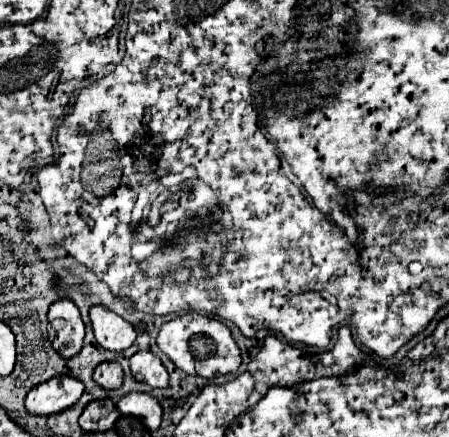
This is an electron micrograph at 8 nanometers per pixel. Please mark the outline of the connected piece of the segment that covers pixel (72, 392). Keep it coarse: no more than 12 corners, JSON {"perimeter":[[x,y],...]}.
{"perimeter":[[57,374],[27,394],[25,408],[59,414],[81,398],[85,386]]}

